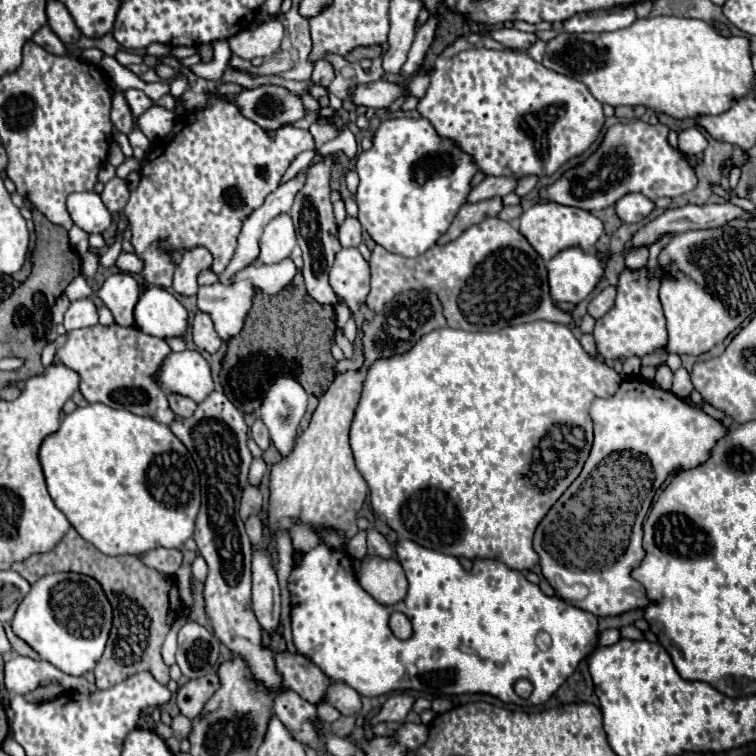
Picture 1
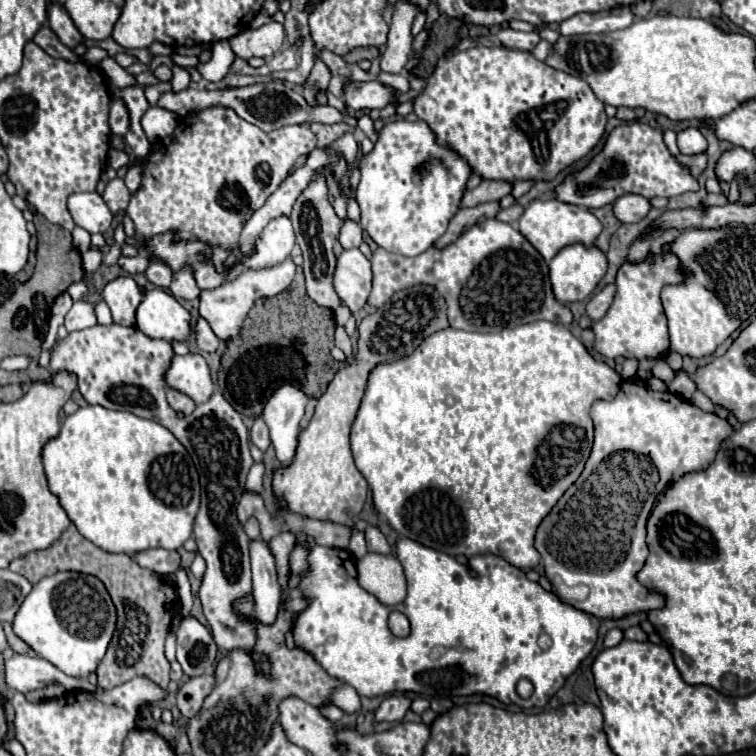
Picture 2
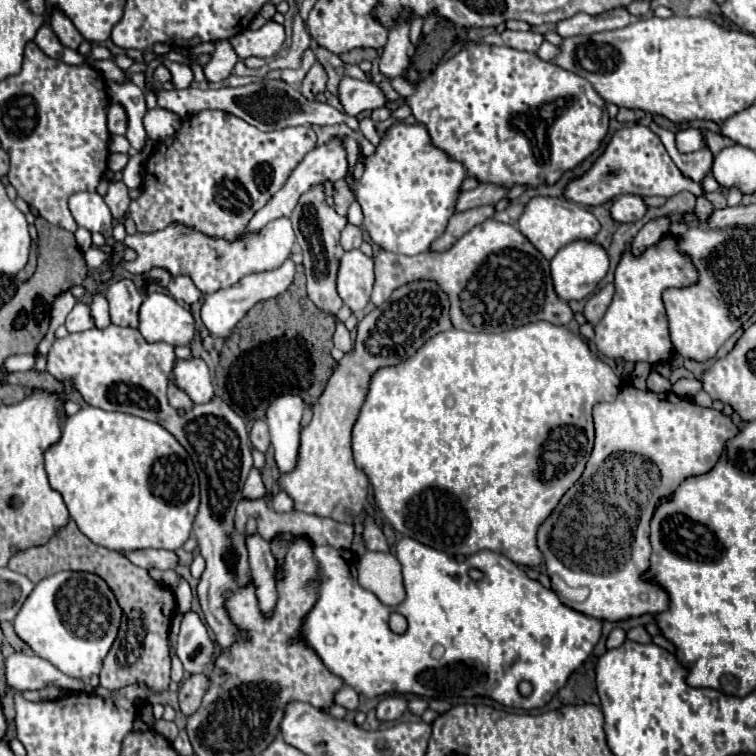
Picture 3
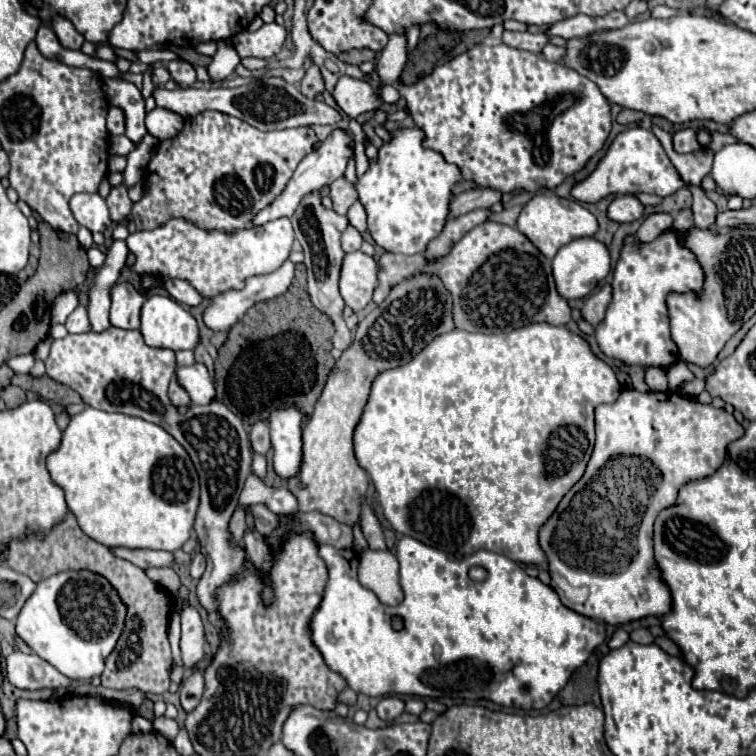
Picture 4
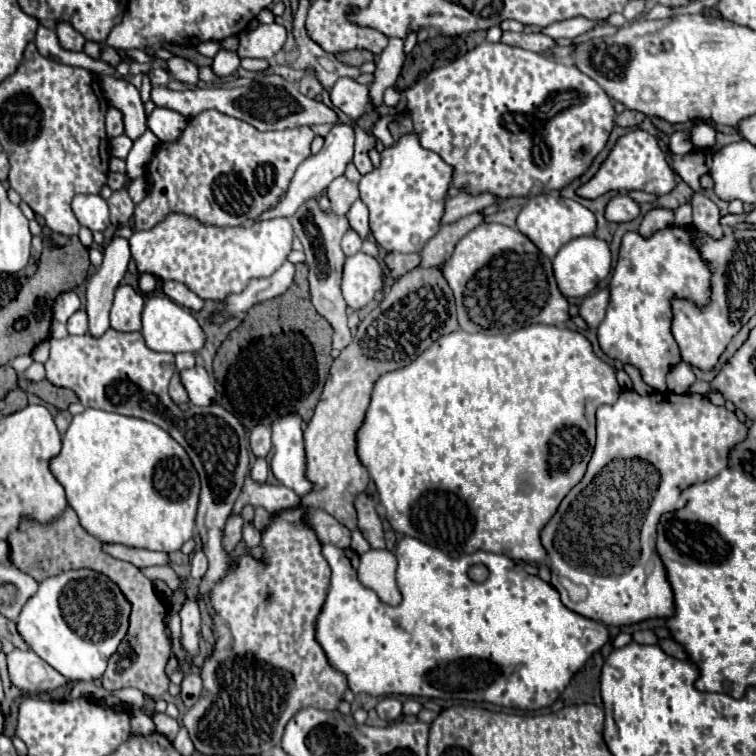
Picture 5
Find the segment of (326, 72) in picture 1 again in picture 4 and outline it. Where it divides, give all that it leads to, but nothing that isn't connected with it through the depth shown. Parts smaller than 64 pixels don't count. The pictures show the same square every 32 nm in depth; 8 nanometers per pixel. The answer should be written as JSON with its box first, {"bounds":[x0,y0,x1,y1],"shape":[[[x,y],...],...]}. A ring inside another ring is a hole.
{"bounds":[300,64,324,98],"shape":[[[312,64],[304,76],[304,80],[300,82],[300,92],[306,98],[316,98],[316,94],[324,92],[324,78],[320,68],[316,68],[316,64]]]}

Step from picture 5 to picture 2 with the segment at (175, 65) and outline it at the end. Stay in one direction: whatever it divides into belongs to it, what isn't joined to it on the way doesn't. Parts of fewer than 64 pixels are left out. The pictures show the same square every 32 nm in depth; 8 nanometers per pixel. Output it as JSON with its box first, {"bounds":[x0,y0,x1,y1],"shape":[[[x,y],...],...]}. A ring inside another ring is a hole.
{"bounds":[170,66,190,92],"shape":[[[174,66],[174,78],[170,80],[170,84],[172,84],[172,92],[182,92],[190,86],[190,74],[184,68]]]}

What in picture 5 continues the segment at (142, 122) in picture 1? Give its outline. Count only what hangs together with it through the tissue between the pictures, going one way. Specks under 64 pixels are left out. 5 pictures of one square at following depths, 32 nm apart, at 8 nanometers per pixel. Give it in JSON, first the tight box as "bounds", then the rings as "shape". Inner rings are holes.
{"bounds":[156,108,186,142],"shape":[[[156,108],[160,112],[160,136],[162,142],[174,142],[180,138],[182,130],[186,128],[186,118],[168,108]]]}

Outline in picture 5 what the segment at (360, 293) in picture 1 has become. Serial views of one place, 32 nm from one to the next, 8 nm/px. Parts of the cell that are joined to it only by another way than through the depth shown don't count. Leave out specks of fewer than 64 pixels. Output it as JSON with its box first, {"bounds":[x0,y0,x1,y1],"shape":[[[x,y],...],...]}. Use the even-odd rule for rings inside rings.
{"bounds":[342,252,382,310],"shape":[[[356,252],[348,256],[342,272],[342,296],[346,304],[354,310],[362,310],[372,302],[374,292],[382,288],[382,264],[364,254]]]}

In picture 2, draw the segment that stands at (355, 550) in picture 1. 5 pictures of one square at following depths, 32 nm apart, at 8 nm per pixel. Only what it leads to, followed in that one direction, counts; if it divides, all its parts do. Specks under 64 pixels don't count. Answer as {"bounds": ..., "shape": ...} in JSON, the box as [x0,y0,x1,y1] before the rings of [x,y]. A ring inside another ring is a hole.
{"bounds":[348,532,368,560],"shape":[[[356,532],[356,534],[350,538],[348,550],[350,550],[358,560],[368,552],[368,550],[366,550],[366,540],[364,540],[364,532]]]}

